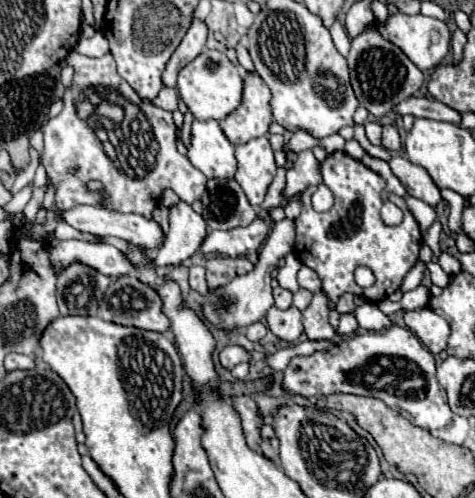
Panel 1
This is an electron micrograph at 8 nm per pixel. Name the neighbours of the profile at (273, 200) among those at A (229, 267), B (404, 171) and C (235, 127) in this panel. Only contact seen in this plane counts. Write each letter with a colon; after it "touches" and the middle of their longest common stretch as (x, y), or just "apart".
A: apart
B: apart
C: apart

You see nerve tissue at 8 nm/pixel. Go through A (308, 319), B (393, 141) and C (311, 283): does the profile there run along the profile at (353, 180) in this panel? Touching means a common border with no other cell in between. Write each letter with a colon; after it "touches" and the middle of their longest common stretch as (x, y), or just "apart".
A: touches (326, 299)
B: apart
C: touches (316, 273)

